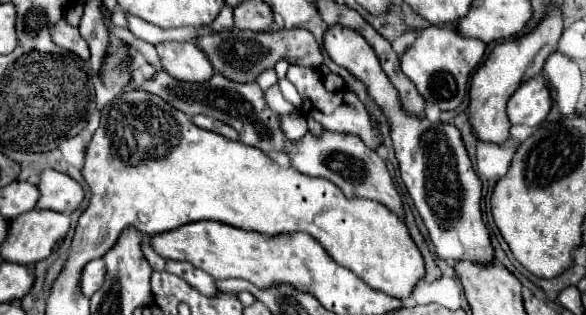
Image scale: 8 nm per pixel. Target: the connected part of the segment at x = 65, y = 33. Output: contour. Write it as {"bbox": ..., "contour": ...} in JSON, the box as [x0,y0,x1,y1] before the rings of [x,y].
{"bbox":[52,20,90,60],"contour":[[[60,20],[60,22],[52,28],[52,40],[54,40],[58,46],[62,46],[62,48],[74,52],[74,54],[78,54],[80,58],[90,60],[90,50],[88,50],[86,40],[80,36],[78,28],[68,26],[68,22]]]}

